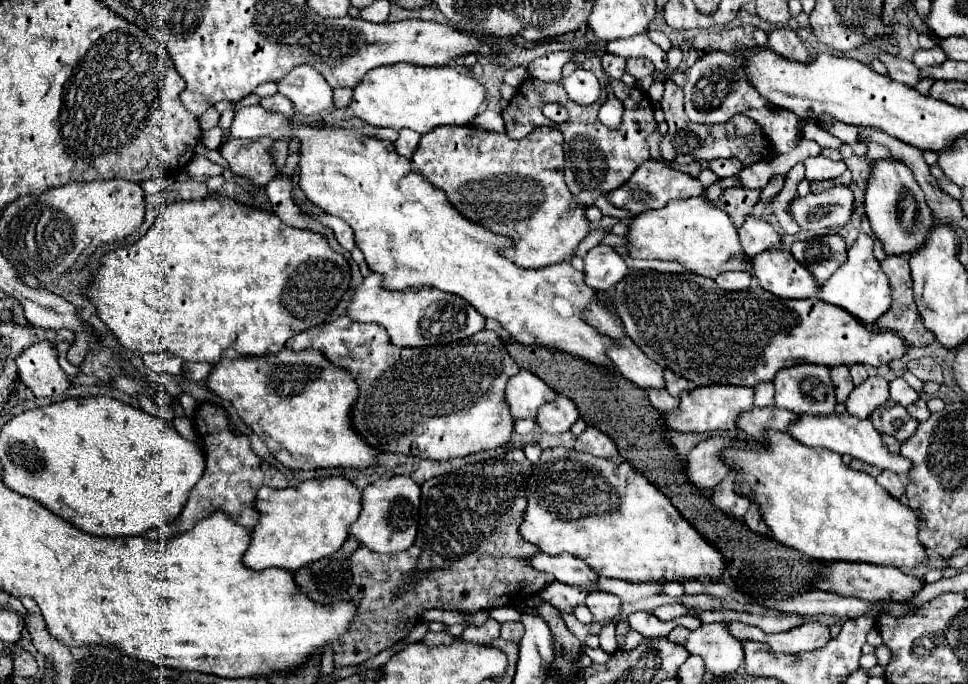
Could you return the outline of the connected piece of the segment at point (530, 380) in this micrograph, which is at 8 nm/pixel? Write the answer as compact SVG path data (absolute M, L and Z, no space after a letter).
M519 370L505 388L505 402L513 418L535 418L537 408L553 400L553 396L555 392L541 378L527 370Z

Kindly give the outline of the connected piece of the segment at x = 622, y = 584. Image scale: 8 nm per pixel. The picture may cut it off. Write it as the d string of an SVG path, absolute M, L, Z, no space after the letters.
M597 578L597 588L601 592L611 592L617 594L623 602L633 602L639 598L647 598L653 594L663 594L659 582L647 582L647 584L633 584L629 580L619 580L619 578Z

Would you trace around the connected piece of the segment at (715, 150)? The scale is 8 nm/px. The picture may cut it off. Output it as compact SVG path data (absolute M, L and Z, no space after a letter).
M667 80L665 94L661 98L661 108L665 112L665 122L669 124L669 132L663 136L659 150L661 160L669 164L691 164L691 162L709 162L713 158L731 158L737 156L745 164L755 164L765 160L771 154L769 140L753 120L745 120L745 116L737 116L737 120L729 120L729 124L695 124L689 122L683 112L683 90Z

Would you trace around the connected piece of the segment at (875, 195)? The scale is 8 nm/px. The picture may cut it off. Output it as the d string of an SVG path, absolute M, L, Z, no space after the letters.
M895 160L875 162L875 168L871 170L869 186L865 192L865 214L871 222L871 230L873 230L875 238L881 240L887 256L911 256L911 254L915 254L925 244L925 240L929 238L931 226L933 226L933 216L925 204L923 190L919 188L919 184L913 178L913 172L909 168L905 168L905 164L897 164Z

